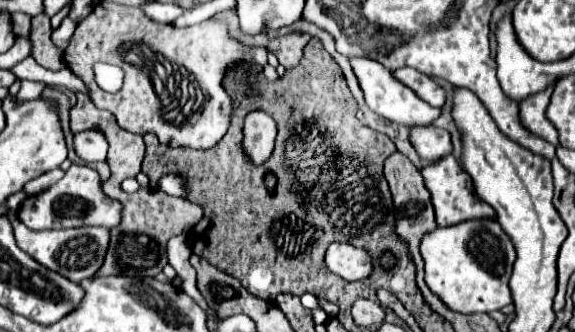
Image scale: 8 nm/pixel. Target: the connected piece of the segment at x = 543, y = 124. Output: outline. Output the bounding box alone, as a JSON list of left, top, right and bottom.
[520,85,558,145]

